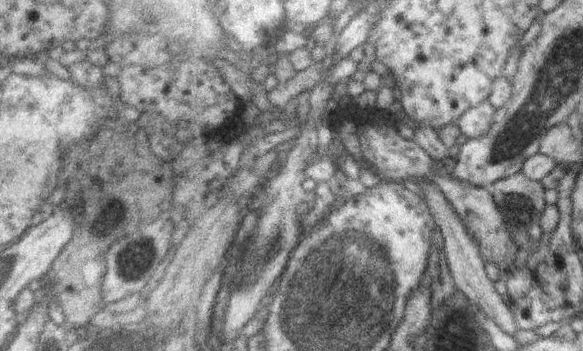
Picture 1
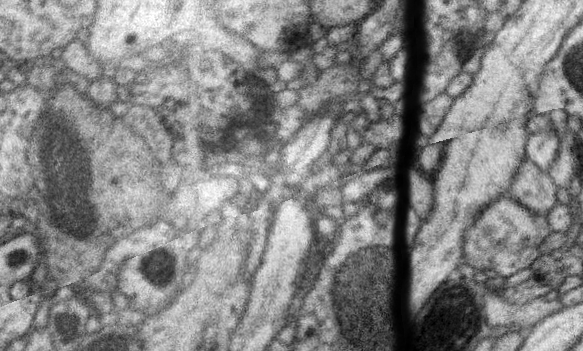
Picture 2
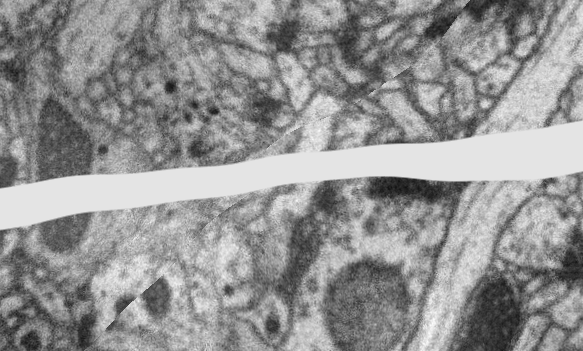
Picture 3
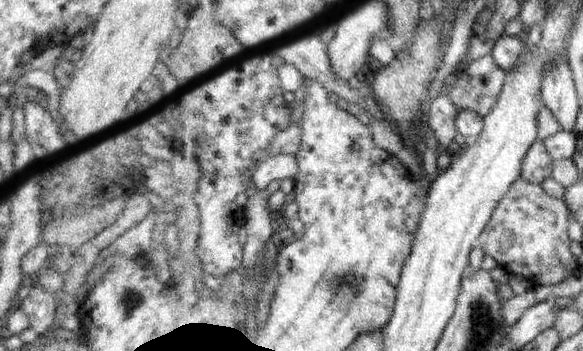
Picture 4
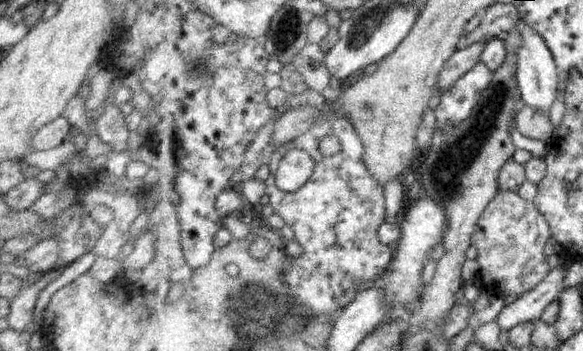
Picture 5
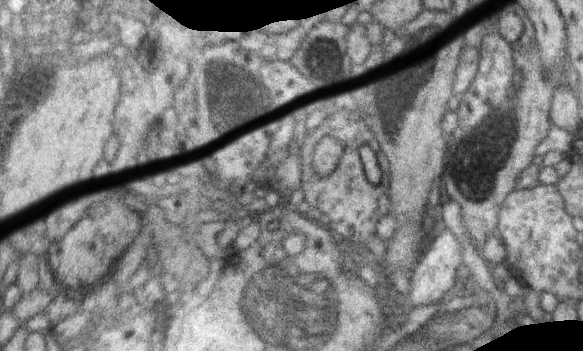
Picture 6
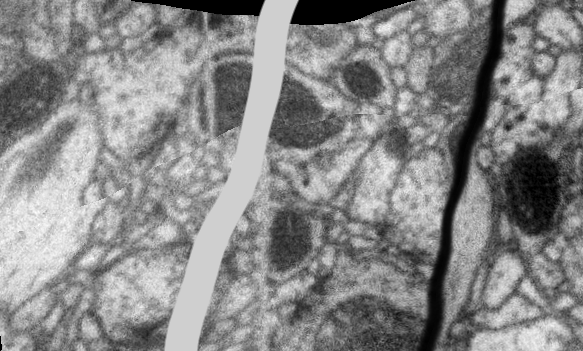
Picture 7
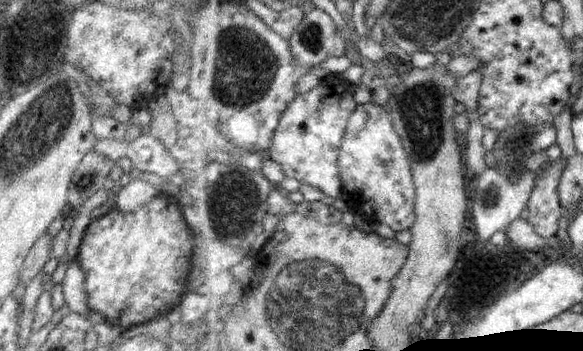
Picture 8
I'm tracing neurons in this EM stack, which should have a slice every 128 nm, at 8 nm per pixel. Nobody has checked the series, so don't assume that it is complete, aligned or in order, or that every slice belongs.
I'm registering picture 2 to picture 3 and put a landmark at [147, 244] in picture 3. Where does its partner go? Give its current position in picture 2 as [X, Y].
[159, 224]

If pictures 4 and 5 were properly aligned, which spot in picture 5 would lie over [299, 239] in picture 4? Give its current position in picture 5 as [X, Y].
[275, 244]

